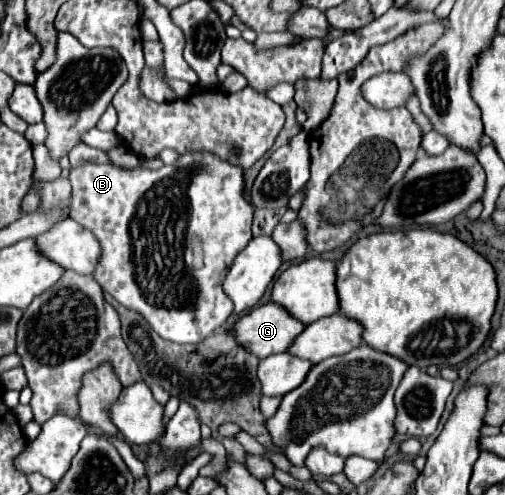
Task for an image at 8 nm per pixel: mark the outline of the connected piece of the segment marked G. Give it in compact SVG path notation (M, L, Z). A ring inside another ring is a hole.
M268 302L254 308L250 314L240 318L234 326L236 340L246 346L258 358L266 358L278 352L286 352L304 324L280 308L280 304Z

